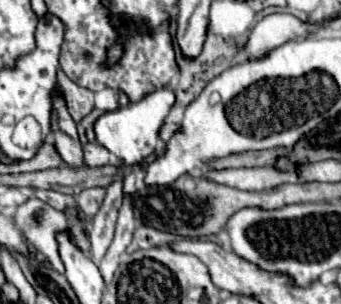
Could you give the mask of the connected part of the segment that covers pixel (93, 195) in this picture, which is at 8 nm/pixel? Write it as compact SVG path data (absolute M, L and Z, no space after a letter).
M90 188L90 190L80 192L78 204L80 204L82 212L84 212L88 218L94 218L94 216L96 216L98 208L102 206L104 194L106 194L106 190L102 190L102 188Z

